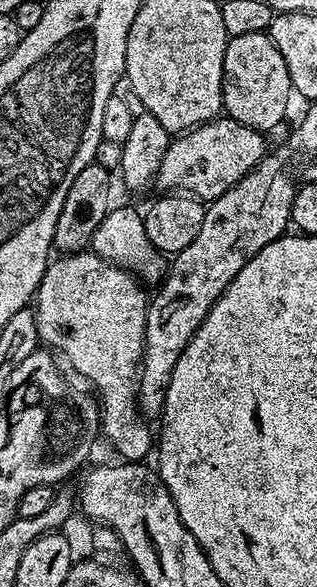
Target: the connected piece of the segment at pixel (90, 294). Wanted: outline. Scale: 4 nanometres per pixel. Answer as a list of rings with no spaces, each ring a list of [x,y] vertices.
[[[92,250],[70,252],[54,259],[45,269],[37,287],[37,339],[46,349],[59,354],[82,376],[97,387],[96,399],[101,410],[101,432],[125,462],[141,462],[151,452],[151,436],[144,419],[139,418],[137,407],[137,377],[145,345],[147,310],[151,299],[146,285],[127,270],[99,258]]]

